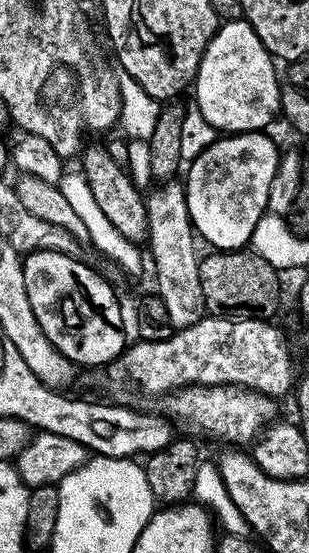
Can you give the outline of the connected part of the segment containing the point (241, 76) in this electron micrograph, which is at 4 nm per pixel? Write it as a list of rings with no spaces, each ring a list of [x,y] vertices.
[[[244,17],[240,19],[230,19],[222,22],[216,33],[211,37],[211,41],[207,45],[207,49],[201,54],[201,63],[197,67],[197,78],[195,80],[195,88],[197,87],[197,111],[217,130],[217,133],[240,133],[243,131],[265,131],[267,125],[273,118],[278,118],[281,109],[281,89],[283,86],[282,80],[277,80],[277,67],[269,50],[263,45],[263,41],[259,41],[259,37],[255,33],[255,29],[247,22]]]

